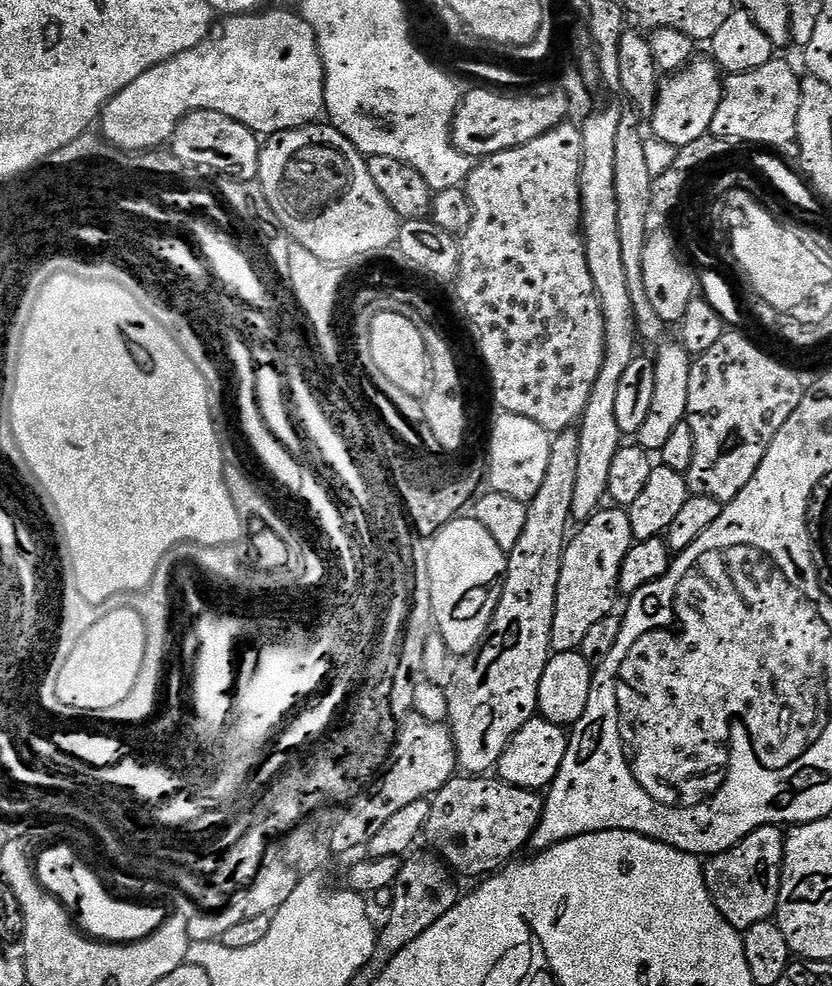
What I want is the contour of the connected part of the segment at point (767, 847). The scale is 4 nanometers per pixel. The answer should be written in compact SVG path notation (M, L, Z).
M767 824L739 840L730 850L711 857L704 864L704 881L726 922L743 930L754 926L754 922L773 919L780 893L780 871L784 865L784 837L785 833L777 825Z

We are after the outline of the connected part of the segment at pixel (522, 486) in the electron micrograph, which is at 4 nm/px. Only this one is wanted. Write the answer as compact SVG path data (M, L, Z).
M500 412L492 424L492 437L488 440L486 455L486 484L498 494L507 494L510 498L529 501L538 494L542 482L546 482L546 470L550 467L552 436L538 422L522 418L518 414Z

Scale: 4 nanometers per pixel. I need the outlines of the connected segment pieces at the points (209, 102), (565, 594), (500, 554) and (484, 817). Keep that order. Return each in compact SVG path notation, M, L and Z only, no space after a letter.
M276 6L247 16L223 17L198 46L146 70L142 78L134 78L106 105L98 117L104 139L129 154L160 150L171 141L180 119L190 112L226 114L226 118L242 122L264 138L317 123L324 112L324 63L314 30L310 30L303 16L292 12L283 12Z
M620 506L601 507L577 528L580 529L577 532L575 529L574 535L564 545L552 627L553 653L579 650L586 633L597 622L602 622L602 618L613 615L622 562L634 543L630 518Z
M457 518L431 537L432 544L427 545L430 594L433 600L433 618L438 634L443 637L453 657L463 658L469 652L476 651L484 641L486 630L492 621L494 610L500 601L500 589L504 575L508 573L506 553L490 538L486 526L482 526L475 518Z
M457 775L430 800L432 809L423 839L433 844L431 847L448 868L464 876L487 877L519 857L519 852L529 847L544 813L545 797L539 791L519 788L499 778L488 779L492 778Z

